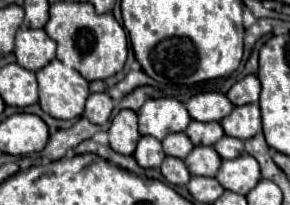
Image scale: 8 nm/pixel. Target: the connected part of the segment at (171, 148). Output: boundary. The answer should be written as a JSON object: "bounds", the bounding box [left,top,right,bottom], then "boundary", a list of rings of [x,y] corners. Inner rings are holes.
{"bounds":[162,133,194,159],"boundary":[[[170,133],[164,141],[162,141],[164,153],[178,157],[178,159],[186,159],[186,155],[194,149],[194,145],[190,143],[190,139],[186,137],[186,133]]]}

